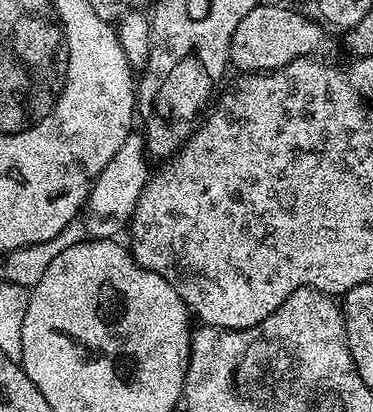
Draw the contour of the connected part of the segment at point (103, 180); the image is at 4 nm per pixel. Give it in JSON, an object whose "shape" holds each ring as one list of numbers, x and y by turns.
{"shape":[[132,132,120,144,116,156,104,164,104,172,92,184,90,194,86,197,84,207,84,230,91,239,119,237,118,233,125,231,130,224,130,216,134,213,136,204,144,192,147,182,150,181,152,168,148,163,148,155,141,133]]}

